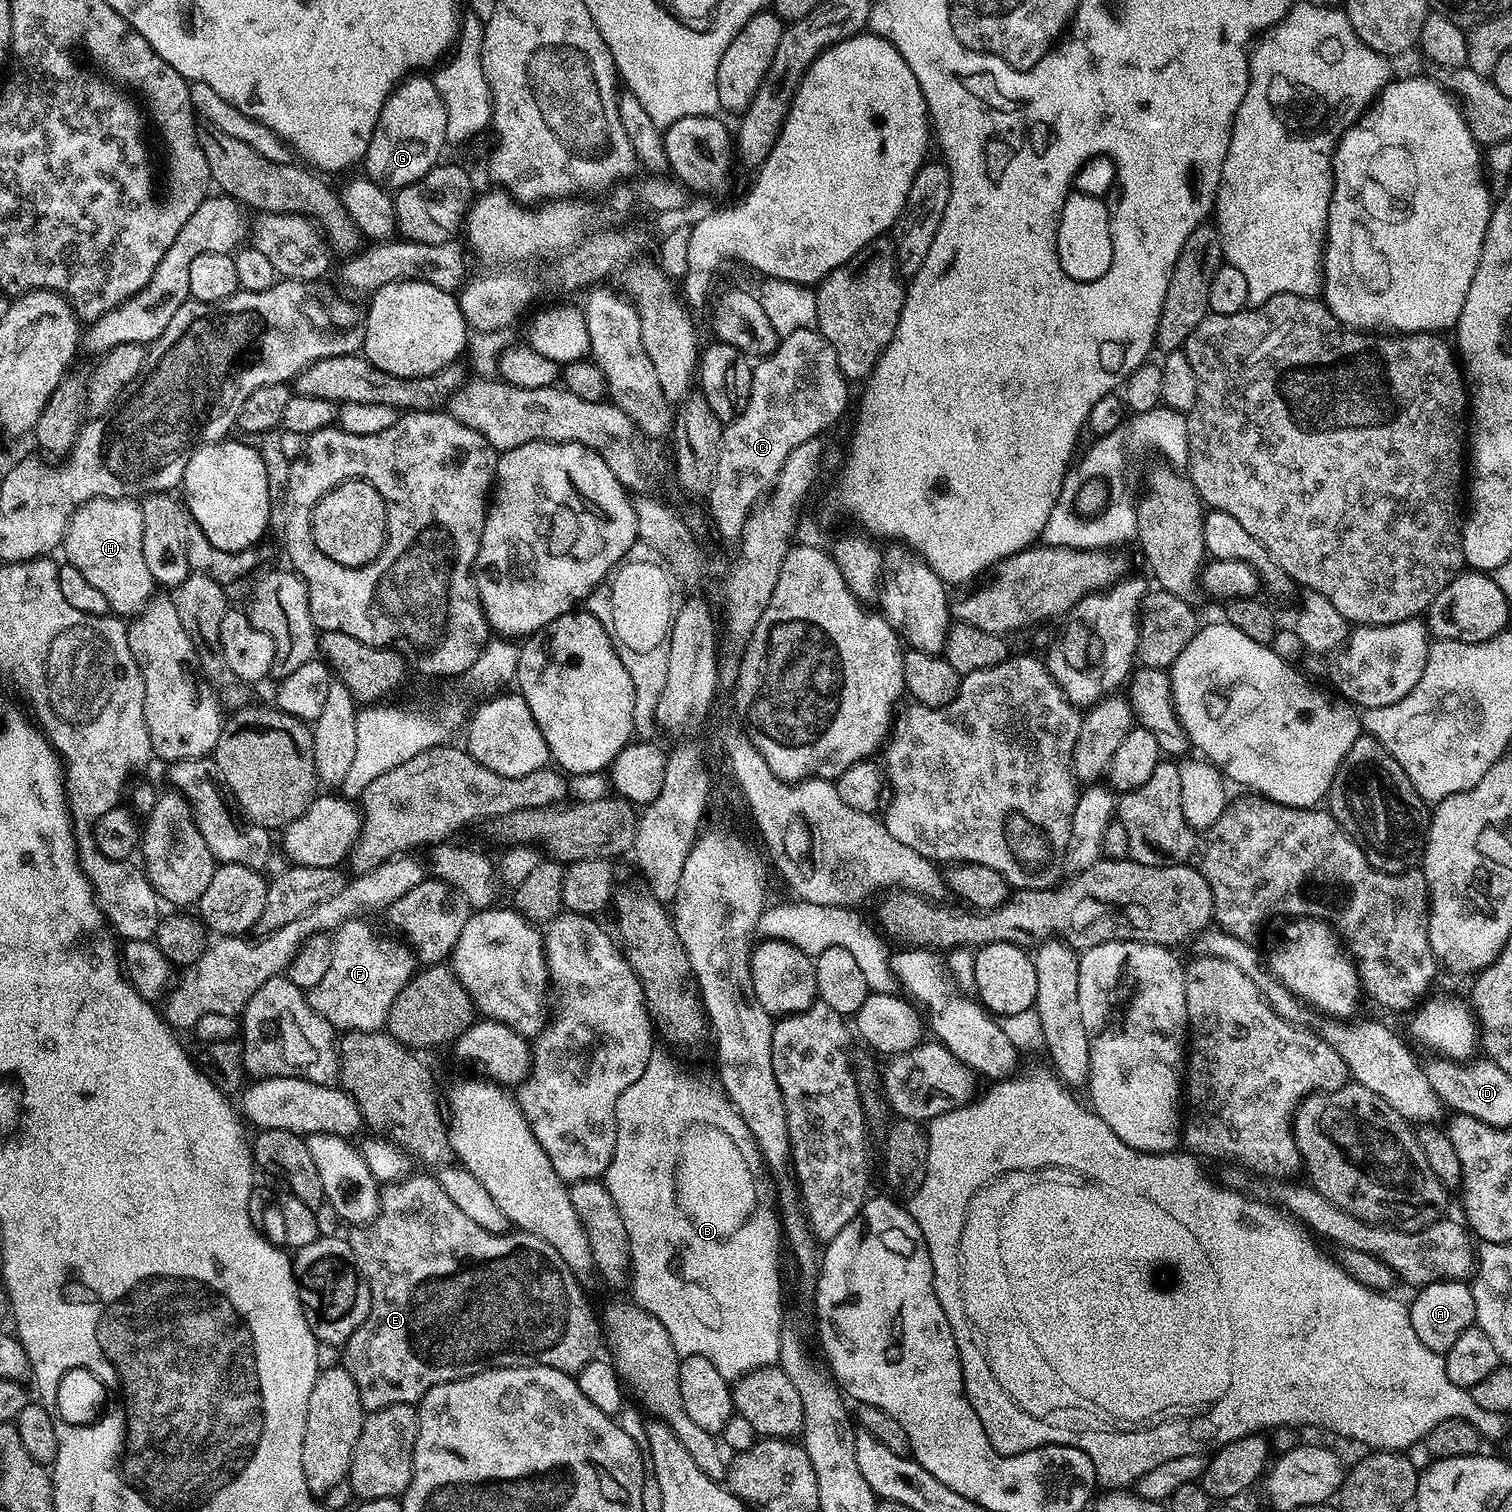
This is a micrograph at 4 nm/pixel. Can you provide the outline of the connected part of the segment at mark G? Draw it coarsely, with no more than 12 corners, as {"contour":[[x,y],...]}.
{"contour":[[427,75],[397,84],[362,161],[385,190],[418,182],[446,148]]}

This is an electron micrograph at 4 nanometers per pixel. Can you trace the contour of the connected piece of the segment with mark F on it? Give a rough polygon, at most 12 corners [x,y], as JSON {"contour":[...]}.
{"contour":[[367,919],[334,934],[307,989],[333,1030],[378,1032],[418,968]]}

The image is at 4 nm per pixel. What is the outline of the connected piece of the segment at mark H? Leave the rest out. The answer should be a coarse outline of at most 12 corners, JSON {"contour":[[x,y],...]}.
{"contour":[[135,499],[68,518],[63,559],[132,618],[153,597]]}

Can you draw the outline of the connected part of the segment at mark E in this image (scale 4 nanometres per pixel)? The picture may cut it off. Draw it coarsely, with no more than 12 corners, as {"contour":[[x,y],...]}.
{"contour":[[435,1175],[347,1233],[365,1413],[602,1348],[562,1254]]}

